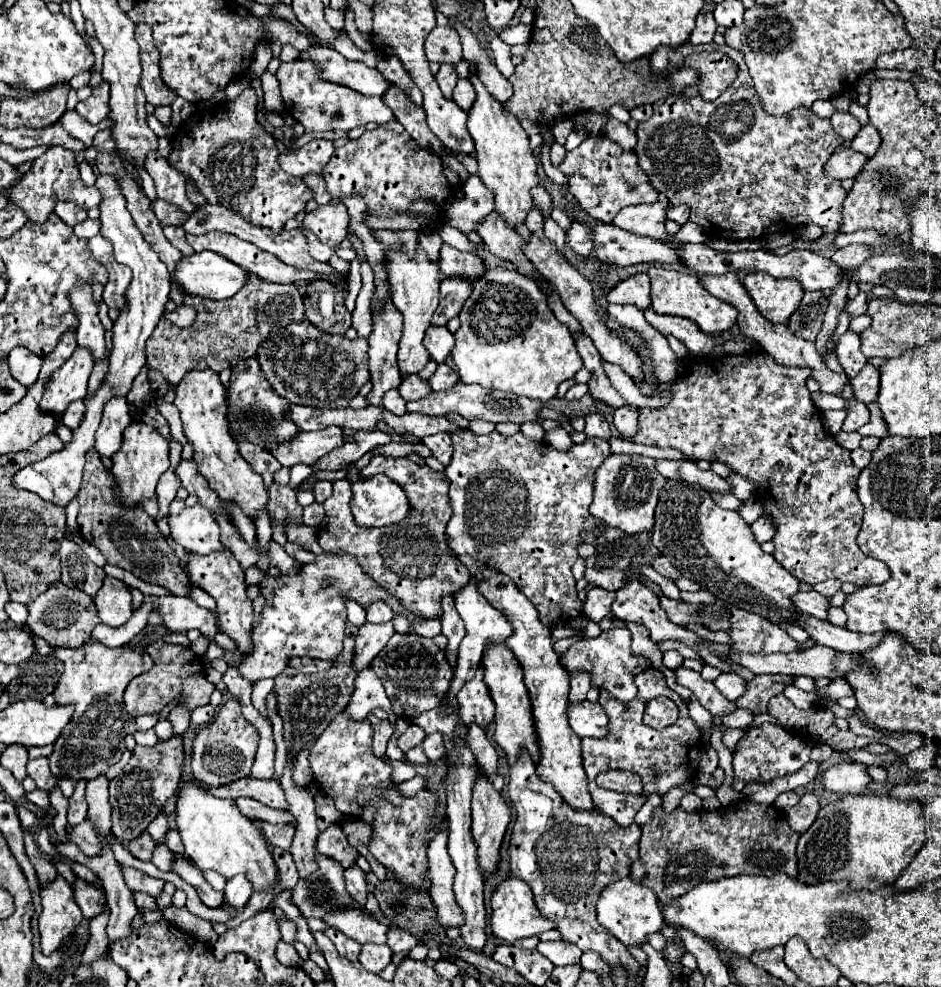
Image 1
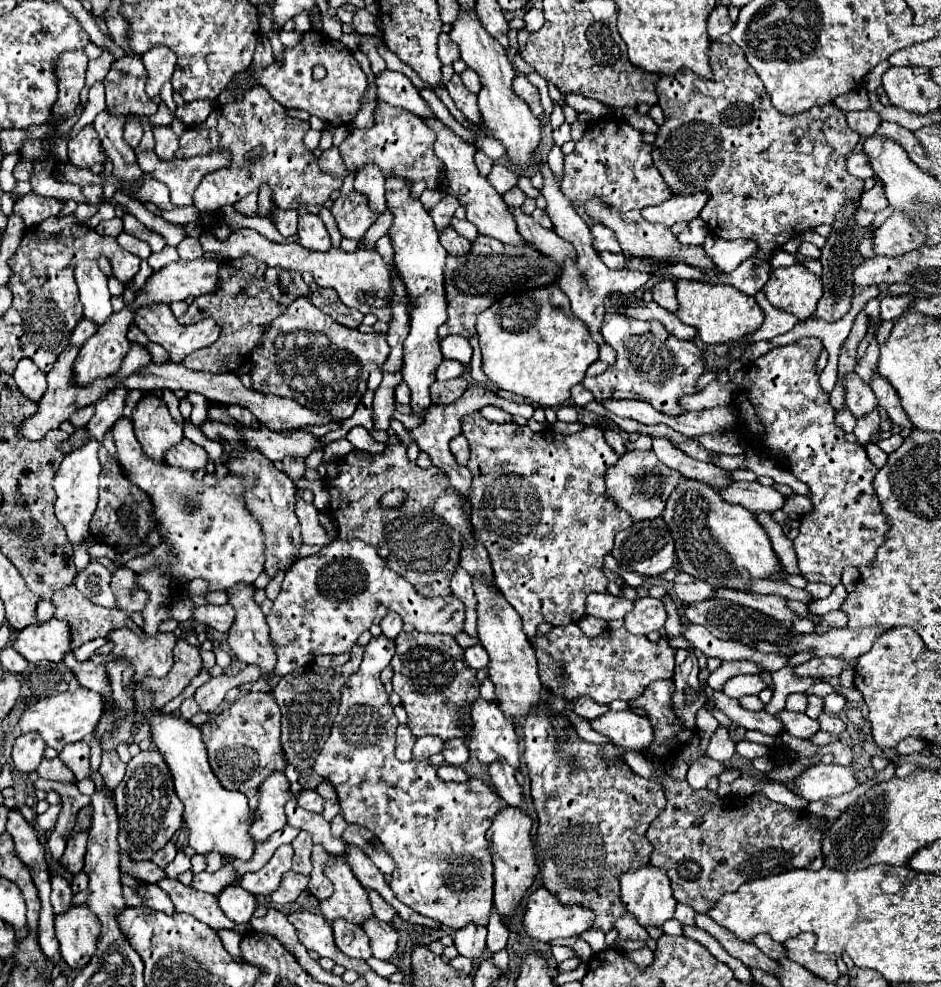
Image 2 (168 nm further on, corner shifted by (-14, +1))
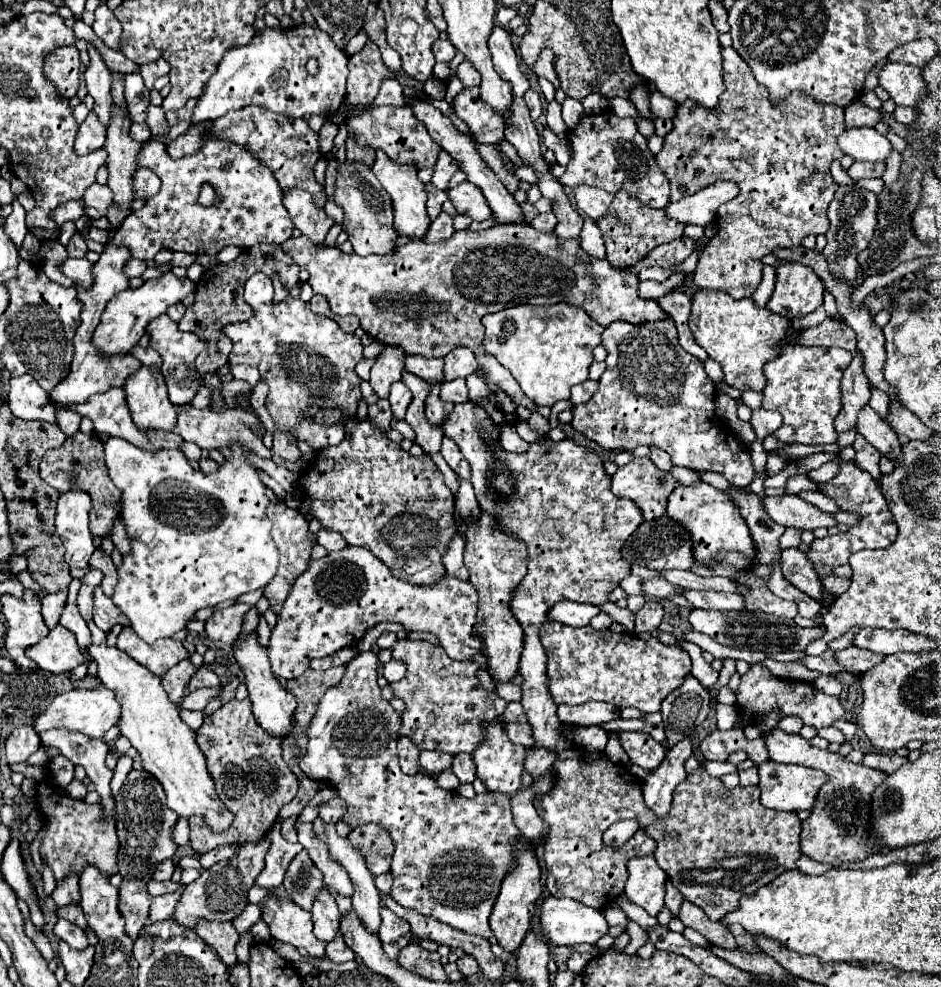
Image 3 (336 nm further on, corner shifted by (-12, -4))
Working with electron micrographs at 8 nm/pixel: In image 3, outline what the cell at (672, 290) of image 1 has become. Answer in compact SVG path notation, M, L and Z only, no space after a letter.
M697 291L691 297L689 327L697 345L701 345L707 355L721 365L725 381L731 387L751 387L755 391L761 391L765 387L763 365L779 355L779 347L775 345L791 335L787 333L789 319L781 319L781 315L775 315L769 309L757 309L753 305L753 299L737 301L721 291Z

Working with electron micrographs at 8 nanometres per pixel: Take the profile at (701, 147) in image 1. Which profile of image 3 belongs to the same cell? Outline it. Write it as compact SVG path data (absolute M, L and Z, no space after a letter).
M723 47L721 57L725 91L719 103L711 109L699 105L693 99L677 103L673 129L665 135L665 145L655 159L671 183L671 201L693 195L695 191L701 191L717 181L731 181L739 187L739 195L717 209L717 233L699 257L693 273L693 285L709 291L725 291L733 299L743 299L757 291L761 283L761 271L765 267L761 259L765 255L771 255L777 249L797 247L805 235L819 235L829 229L827 207L839 187L829 173L829 165L831 161L845 155L839 149L837 139L845 133L847 127L843 123L841 107L813 103L813 99L809 99L805 93L791 95L789 103L773 107L769 103L767 91L753 79L749 65L737 55L733 47Z

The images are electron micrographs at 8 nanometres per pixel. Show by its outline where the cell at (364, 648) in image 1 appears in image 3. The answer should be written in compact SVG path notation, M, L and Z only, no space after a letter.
M361 651L349 665L343 679L331 687L309 725L307 755L301 759L301 771L313 779L335 787L339 797L345 801L347 811L341 817L351 829L365 823L377 823L385 827L395 845L395 861L391 863L391 873L395 877L391 897L421 915L431 915L441 923L451 925L463 933L493 937L489 927L489 915L493 901L499 895L499 885L503 875L513 869L513 839L521 837L515 827L509 799L501 793L475 795L473 799L461 797L457 791L445 791L439 783L425 775L405 775L397 759L397 737L401 727L401 715L391 707L389 701L381 697L381 687L377 685L377 669L381 667L379 655L373 651Z

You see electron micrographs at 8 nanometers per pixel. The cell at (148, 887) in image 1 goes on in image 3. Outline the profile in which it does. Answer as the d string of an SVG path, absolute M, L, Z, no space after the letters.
M197 919L195 927L197 935L229 963L229 967L237 961L235 955L235 943L239 941L239 933L229 921L209 921L209 919Z

